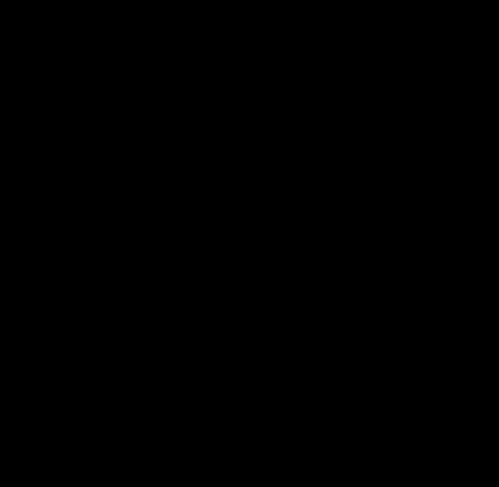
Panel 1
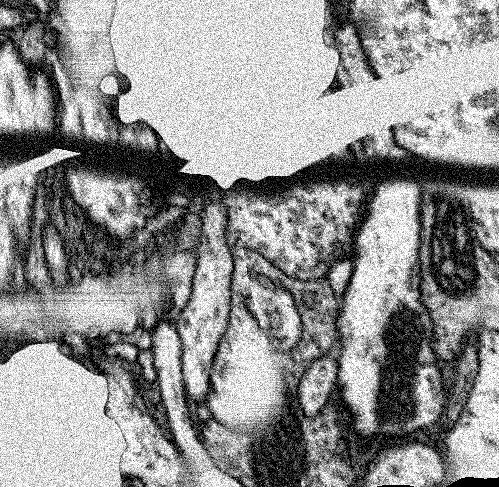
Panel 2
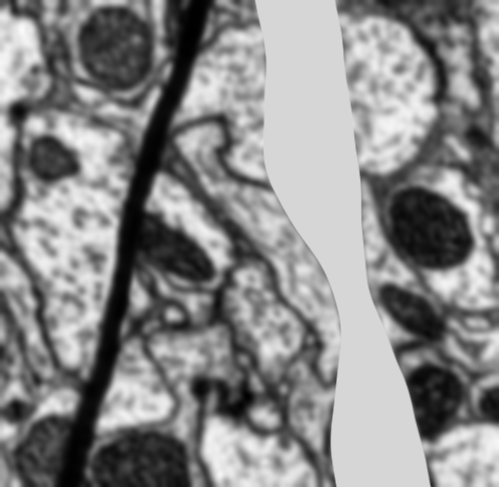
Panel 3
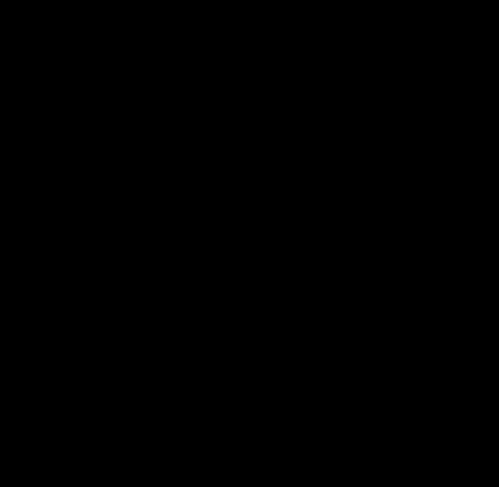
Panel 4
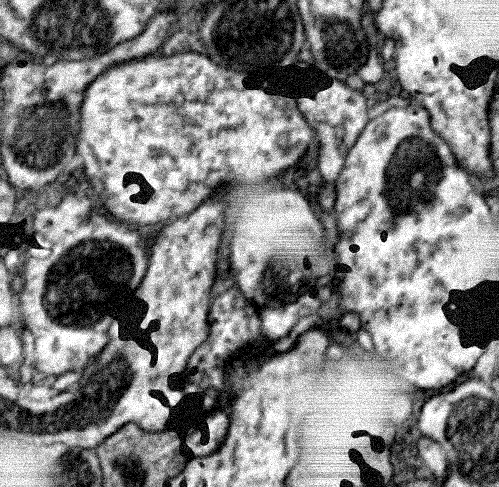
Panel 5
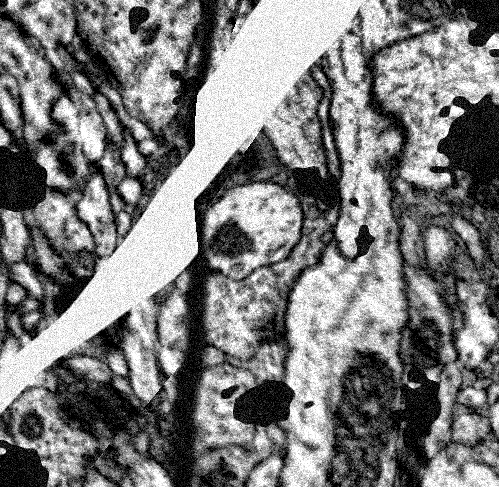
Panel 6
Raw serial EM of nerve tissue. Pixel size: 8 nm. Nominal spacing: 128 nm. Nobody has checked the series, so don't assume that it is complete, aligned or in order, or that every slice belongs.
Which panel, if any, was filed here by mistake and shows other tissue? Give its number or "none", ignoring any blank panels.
none

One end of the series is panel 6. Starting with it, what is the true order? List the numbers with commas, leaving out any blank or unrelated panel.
6, 2, 3, 5

